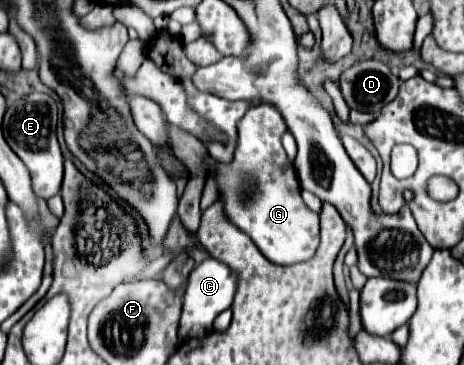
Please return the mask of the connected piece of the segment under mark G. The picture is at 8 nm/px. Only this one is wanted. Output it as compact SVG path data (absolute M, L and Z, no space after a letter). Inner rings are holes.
M257 105L253 113L247 113L241 119L241 129L237 129L237 147L231 163L219 163L213 157L207 157L207 171L215 171L219 193L225 199L225 215L247 233L259 251L277 265L293 265L307 261L315 255L319 247L319 213L311 213L301 199L301 187L297 183L294 166L289 162L287 153L281 145L281 135L287 131L287 125L281 113L273 105Z

